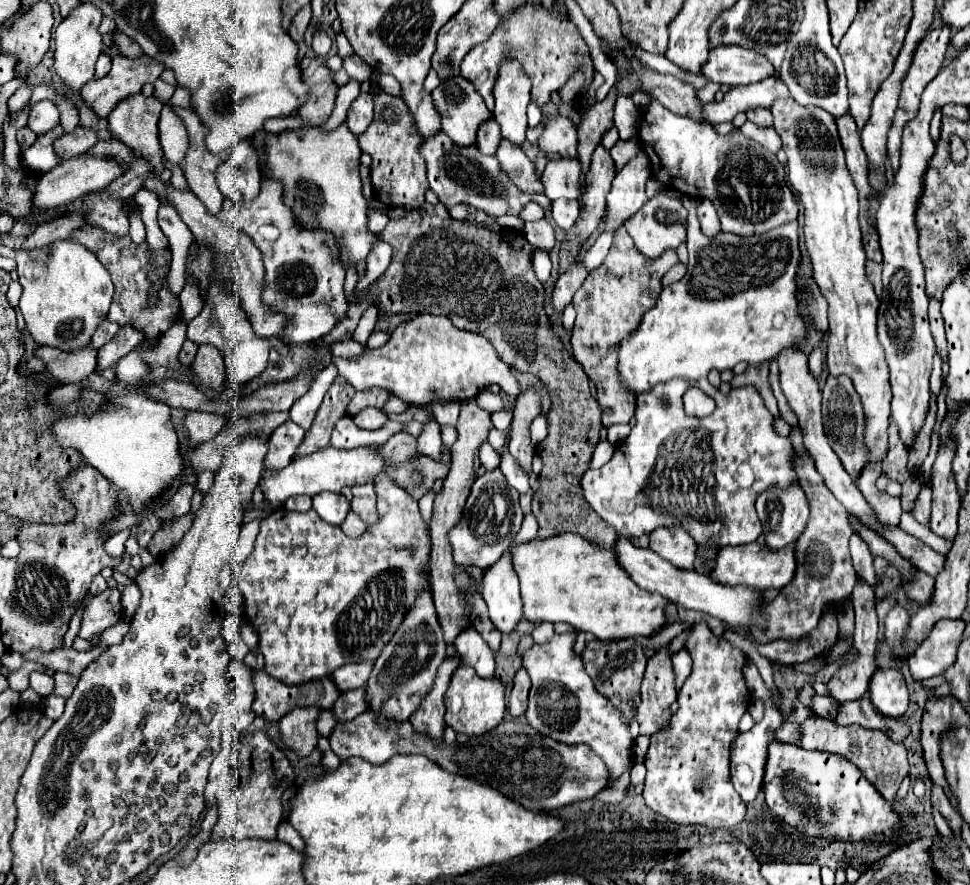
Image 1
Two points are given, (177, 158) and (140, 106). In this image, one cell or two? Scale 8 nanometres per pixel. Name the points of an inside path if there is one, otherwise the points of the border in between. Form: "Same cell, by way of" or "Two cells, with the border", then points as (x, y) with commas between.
Two cells, with the border (165, 104), (165, 107), (162, 109), (160, 120), (158, 123), (159, 134), (162, 149), (164, 150), (165, 160)

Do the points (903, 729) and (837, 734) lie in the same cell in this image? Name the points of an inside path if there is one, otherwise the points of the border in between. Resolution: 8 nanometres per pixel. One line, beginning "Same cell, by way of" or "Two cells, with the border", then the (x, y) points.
Two cells, with the border (835, 719), (835, 722), (839, 723), (840, 725), (858, 724), (870, 729), (885, 731), (887, 734), (890, 734), (892, 741), (902, 742)

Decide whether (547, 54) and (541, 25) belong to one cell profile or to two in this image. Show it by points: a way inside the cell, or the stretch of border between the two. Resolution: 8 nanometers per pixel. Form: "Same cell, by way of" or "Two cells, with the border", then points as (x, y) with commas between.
Same cell, by way of (545, 40)

